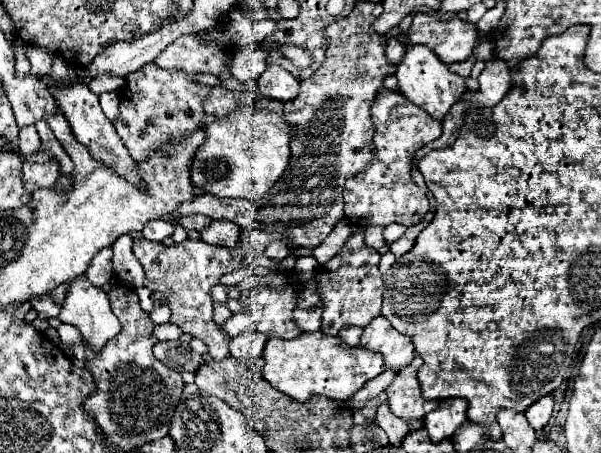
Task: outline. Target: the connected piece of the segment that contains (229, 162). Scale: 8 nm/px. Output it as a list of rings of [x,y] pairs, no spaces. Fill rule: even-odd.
[[[238,108],[226,118],[208,122],[204,130],[206,140],[192,158],[190,180],[218,198],[260,200],[290,162],[290,126],[276,112]]]

